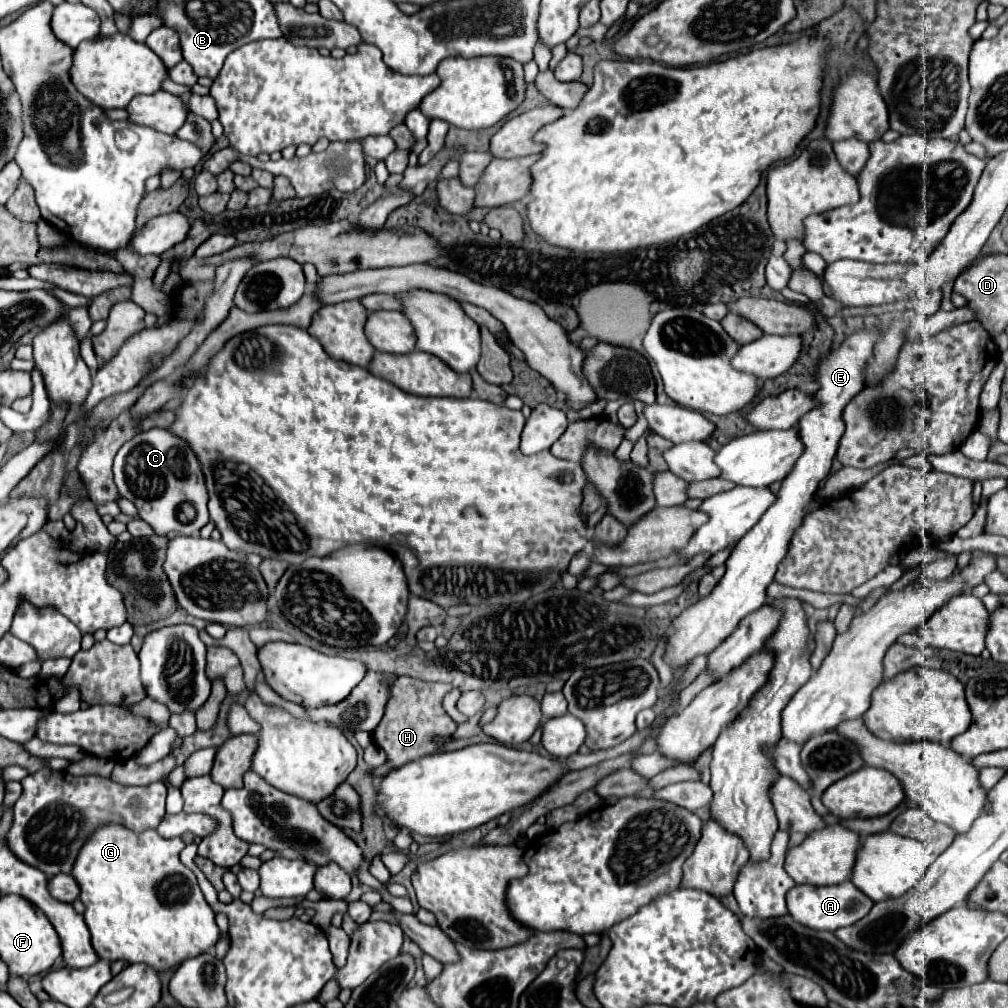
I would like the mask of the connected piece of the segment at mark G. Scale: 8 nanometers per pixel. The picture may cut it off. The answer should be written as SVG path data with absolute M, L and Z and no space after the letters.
M102 826L96 830L86 846L80 850L72 876L80 884L80 900L86 906L84 918L92 934L92 946L98 958L116 962L124 960L128 964L144 962L156 972L178 968L184 960L200 956L214 948L220 938L220 930L214 922L214 912L202 896L196 876L186 868L178 854L186 844L180 838L160 838L156 830L146 830L134 834L124 830L124 826Z

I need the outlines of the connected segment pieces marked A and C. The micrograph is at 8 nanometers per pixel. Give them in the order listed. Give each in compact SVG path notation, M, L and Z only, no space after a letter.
M852 882L836 886L794 886L786 894L786 904L790 916L802 926L808 926L812 930L830 930L830 932L858 922L874 906L874 902L866 894L862 894Z
M150 428L146 432L136 434L132 440L124 442L114 458L114 482L118 492L136 504L138 514L150 526L154 526L158 536L166 536L168 532L178 532L184 536L194 536L202 526L208 524L208 492L204 484L204 474L194 450L176 434L166 428Z

